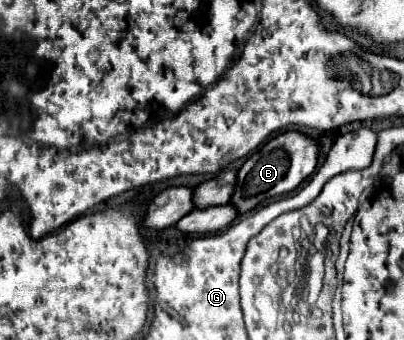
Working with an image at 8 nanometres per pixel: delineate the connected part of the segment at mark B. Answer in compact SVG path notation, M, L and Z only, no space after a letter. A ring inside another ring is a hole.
M299 131L279 133L241 165L237 175L237 189L231 197L231 203L237 207L241 215L253 211L259 203L267 201L267 197L277 197L295 191L295 187L315 171L317 159L319 159L319 143L313 137Z

